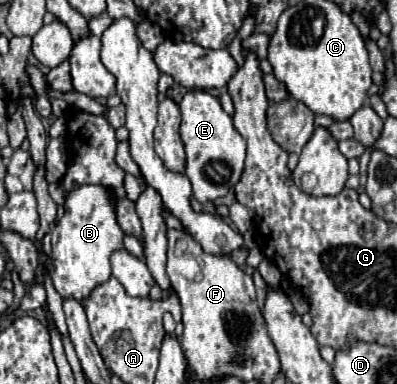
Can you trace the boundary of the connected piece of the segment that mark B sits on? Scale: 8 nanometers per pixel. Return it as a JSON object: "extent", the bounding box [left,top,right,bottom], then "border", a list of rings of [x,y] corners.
{"extent":[51,185,125,301],"border":[[[83,185],[67,193],[65,215],[53,229],[53,265],[51,279],[57,293],[63,299],[83,301],[91,295],[95,287],[111,277],[109,257],[111,253],[123,249],[125,233],[117,225],[115,205],[107,187]]]}

